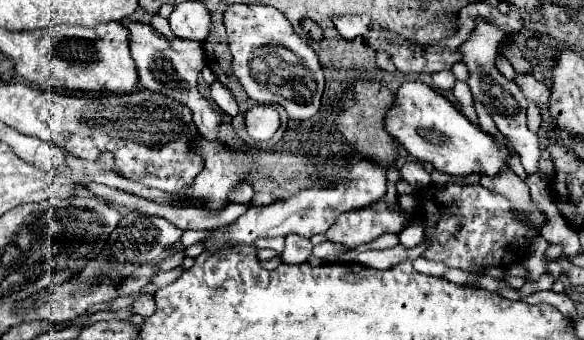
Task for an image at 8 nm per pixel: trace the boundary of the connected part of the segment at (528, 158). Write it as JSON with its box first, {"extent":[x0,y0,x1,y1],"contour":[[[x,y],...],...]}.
{"extent":[461,20,539,174],"contour":[[[477,20],[477,30],[471,32],[469,40],[461,44],[461,50],[463,52],[463,64],[469,68],[471,76],[469,76],[469,88],[471,88],[471,94],[475,98],[479,98],[479,102],[491,112],[499,132],[509,140],[511,148],[519,154],[521,158],[521,164],[525,168],[527,174],[533,174],[537,172],[537,166],[539,166],[539,136],[537,134],[531,134],[527,130],[527,124],[525,124],[525,110],[527,110],[527,100],[521,92],[521,88],[507,80],[497,68],[495,68],[495,58],[499,54],[499,44],[503,42],[503,32],[499,32],[497,26],[485,22],[485,20]]]}

